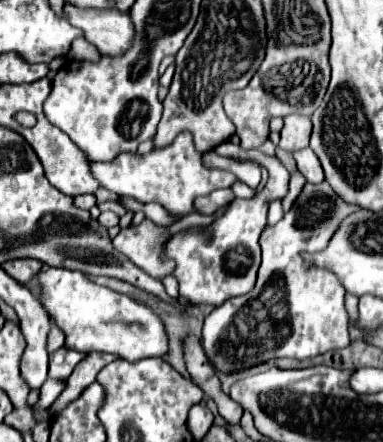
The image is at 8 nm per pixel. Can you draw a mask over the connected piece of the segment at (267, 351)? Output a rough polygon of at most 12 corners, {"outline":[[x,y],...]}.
{"outline":[[308,182],[260,236],[254,290],[204,320],[232,372],[350,344],[344,286],[310,266],[360,208]]}

